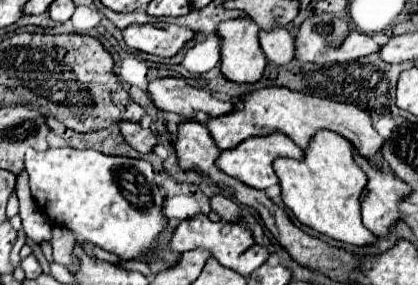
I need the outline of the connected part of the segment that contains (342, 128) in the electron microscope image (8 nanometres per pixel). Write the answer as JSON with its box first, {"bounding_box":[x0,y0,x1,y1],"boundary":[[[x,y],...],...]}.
{"bounding_box":[208,87,388,171],"boundary":[[[268,87],[268,89],[254,91],[252,95],[246,95],[242,99],[242,103],[244,103],[244,109],[236,109],[234,113],[224,115],[222,119],[210,119],[208,121],[208,131],[214,137],[214,143],[218,145],[220,151],[234,149],[244,139],[264,137],[264,135],[270,135],[270,133],[276,133],[276,131],[282,131],[302,151],[306,151],[308,143],[312,141],[316,131],[328,129],[328,131],[334,131],[334,133],[342,135],[344,139],[348,139],[354,145],[354,149],[372,167],[376,167],[380,171],[388,169],[384,165],[382,157],[380,157],[382,145],[384,145],[382,137],[374,131],[370,115],[366,111],[354,107],[354,105],[344,105],[344,103],[336,103],[336,101],[330,101],[330,99],[318,99],[318,97],[294,93],[286,87]]]}

